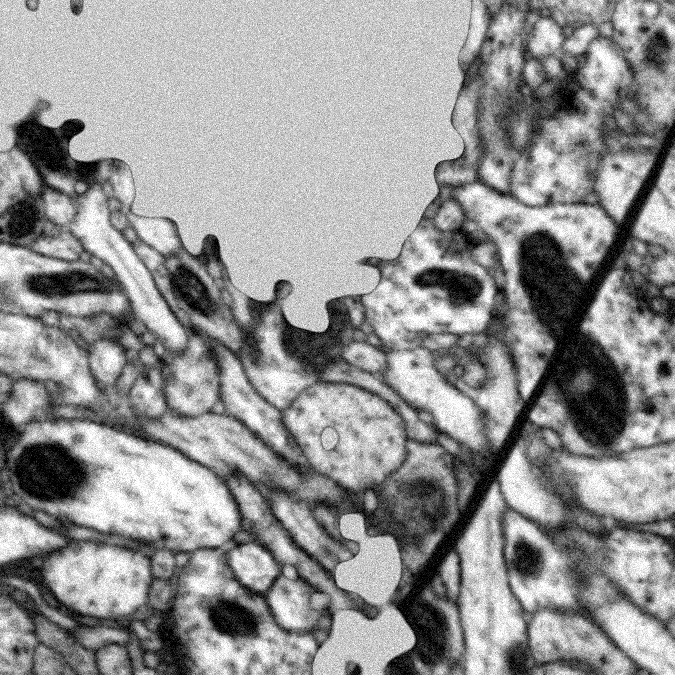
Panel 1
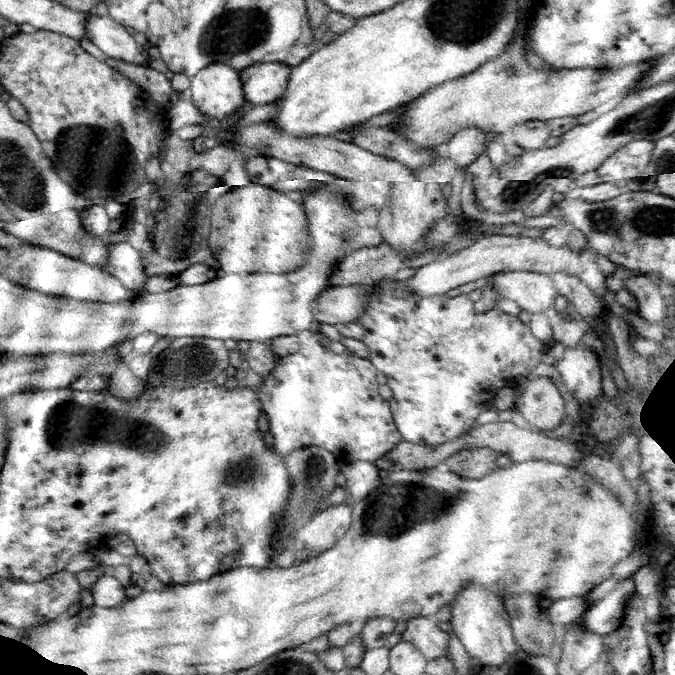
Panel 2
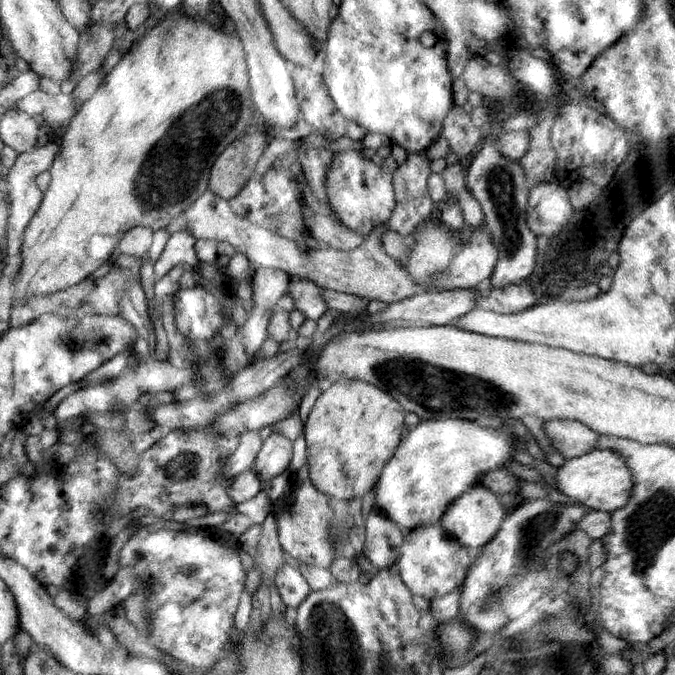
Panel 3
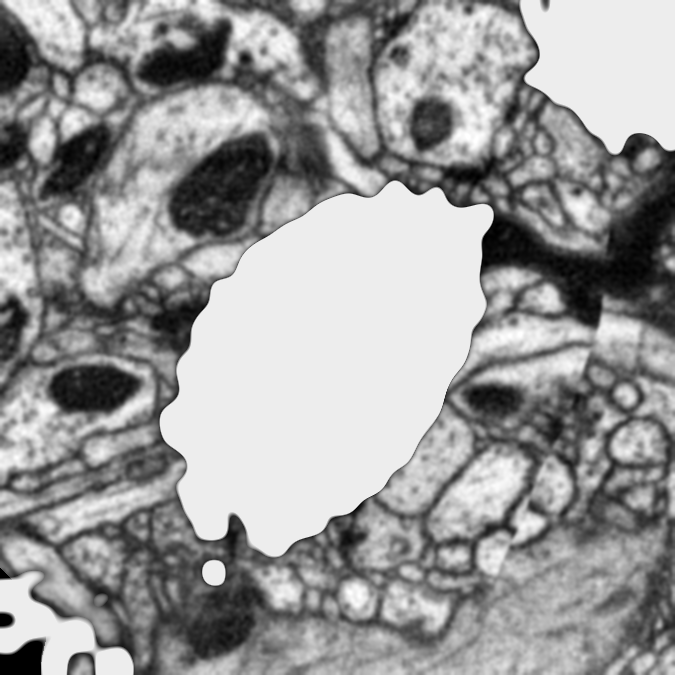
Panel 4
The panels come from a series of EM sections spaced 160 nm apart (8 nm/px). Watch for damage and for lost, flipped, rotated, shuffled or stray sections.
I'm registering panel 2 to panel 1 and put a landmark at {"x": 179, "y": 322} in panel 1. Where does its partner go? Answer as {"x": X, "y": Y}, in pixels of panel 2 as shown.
{"x": 448, "y": 214}

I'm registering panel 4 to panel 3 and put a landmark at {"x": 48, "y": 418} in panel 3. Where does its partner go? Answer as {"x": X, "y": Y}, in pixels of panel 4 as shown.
{"x": 105, "y": 459}

